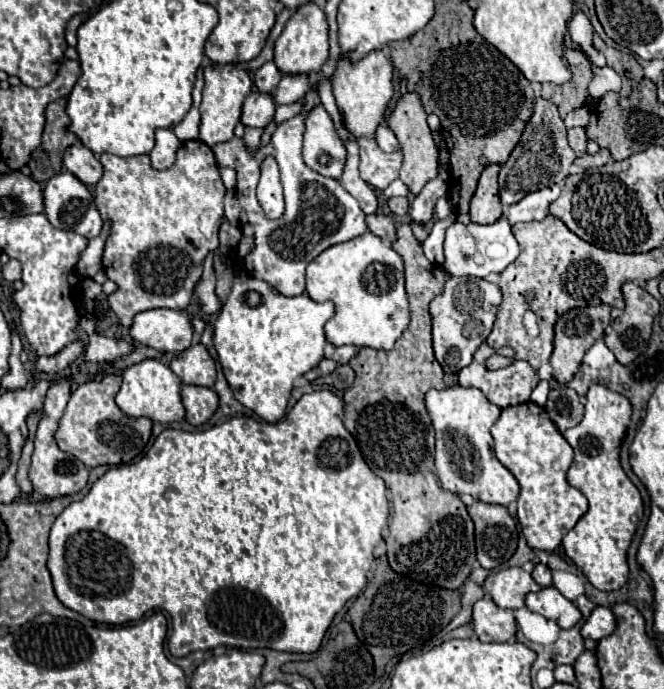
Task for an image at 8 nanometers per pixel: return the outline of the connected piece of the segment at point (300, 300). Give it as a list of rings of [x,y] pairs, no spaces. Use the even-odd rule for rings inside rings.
[[[242,274],[234,278],[234,286],[214,322],[214,346],[224,378],[234,398],[256,412],[266,422],[278,422],[286,414],[294,380],[318,366],[324,358],[322,326],[334,314],[332,302],[314,302],[308,294],[288,298],[274,290],[268,282]],[[256,292],[256,306],[250,302]]]

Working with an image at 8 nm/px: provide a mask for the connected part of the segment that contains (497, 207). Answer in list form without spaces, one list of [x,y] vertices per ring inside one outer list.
[[[490,164],[480,174],[476,192],[470,200],[470,218],[476,224],[494,224],[502,216],[502,204],[498,202],[498,164]]]

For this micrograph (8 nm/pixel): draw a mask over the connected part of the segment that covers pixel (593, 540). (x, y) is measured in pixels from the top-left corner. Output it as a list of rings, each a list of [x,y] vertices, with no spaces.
[[[596,384],[590,386],[586,394],[582,422],[564,432],[564,438],[574,450],[574,462],[566,474],[566,480],[588,498],[590,506],[576,526],[564,536],[562,546],[566,556],[598,590],[620,590],[626,584],[626,550],[644,512],[638,488],[620,466],[620,442],[628,428],[630,414],[632,408],[626,396]]]

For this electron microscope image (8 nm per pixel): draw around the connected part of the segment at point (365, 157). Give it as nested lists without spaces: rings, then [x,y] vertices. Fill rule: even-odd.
[[[360,138],[358,150],[360,150],[360,178],[366,184],[370,184],[376,190],[382,190],[398,178],[398,170],[402,166],[400,150],[388,154],[380,150],[372,138]]]

